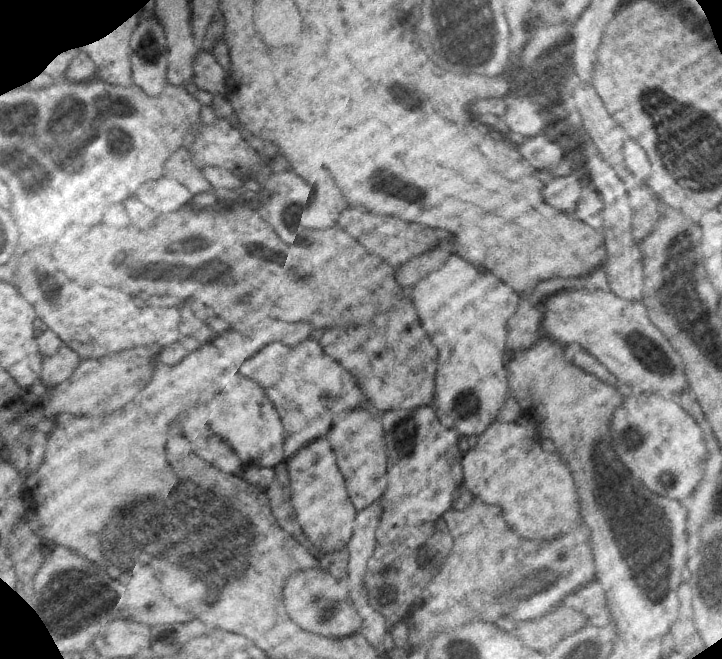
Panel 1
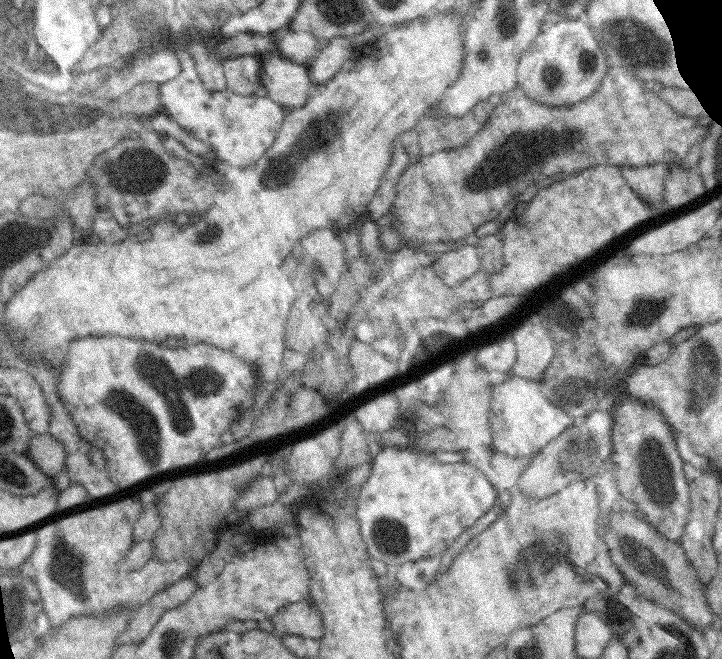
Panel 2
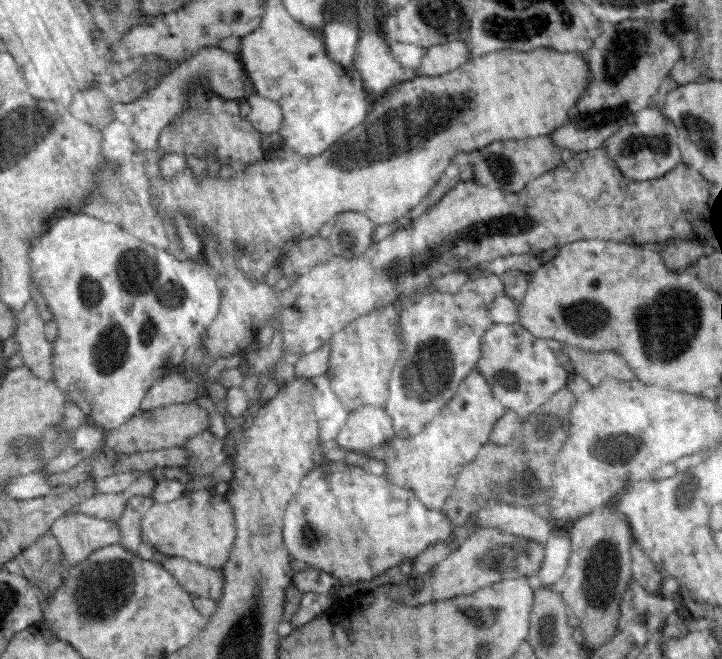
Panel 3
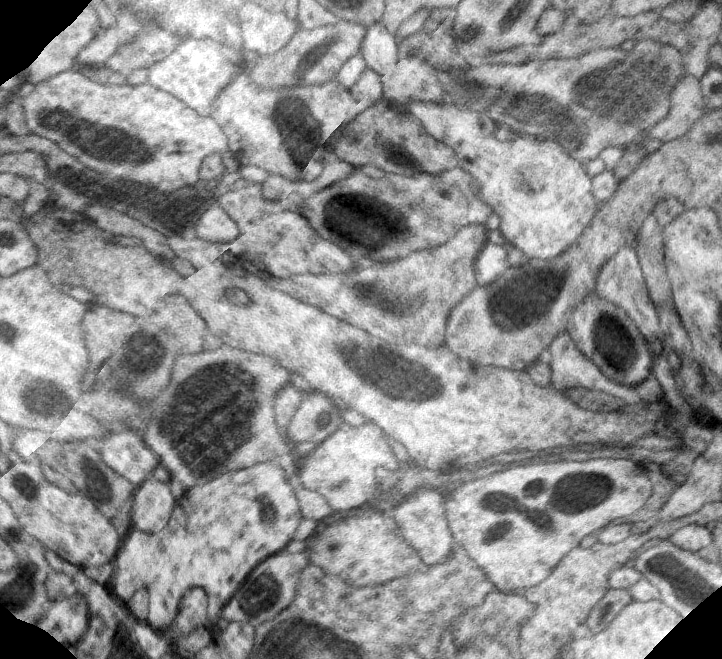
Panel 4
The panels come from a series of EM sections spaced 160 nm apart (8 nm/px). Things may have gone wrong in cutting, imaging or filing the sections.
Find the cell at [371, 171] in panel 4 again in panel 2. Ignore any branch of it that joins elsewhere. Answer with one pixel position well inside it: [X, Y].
[465, 406]

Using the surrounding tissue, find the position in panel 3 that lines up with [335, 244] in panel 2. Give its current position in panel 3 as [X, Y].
[370, 239]

